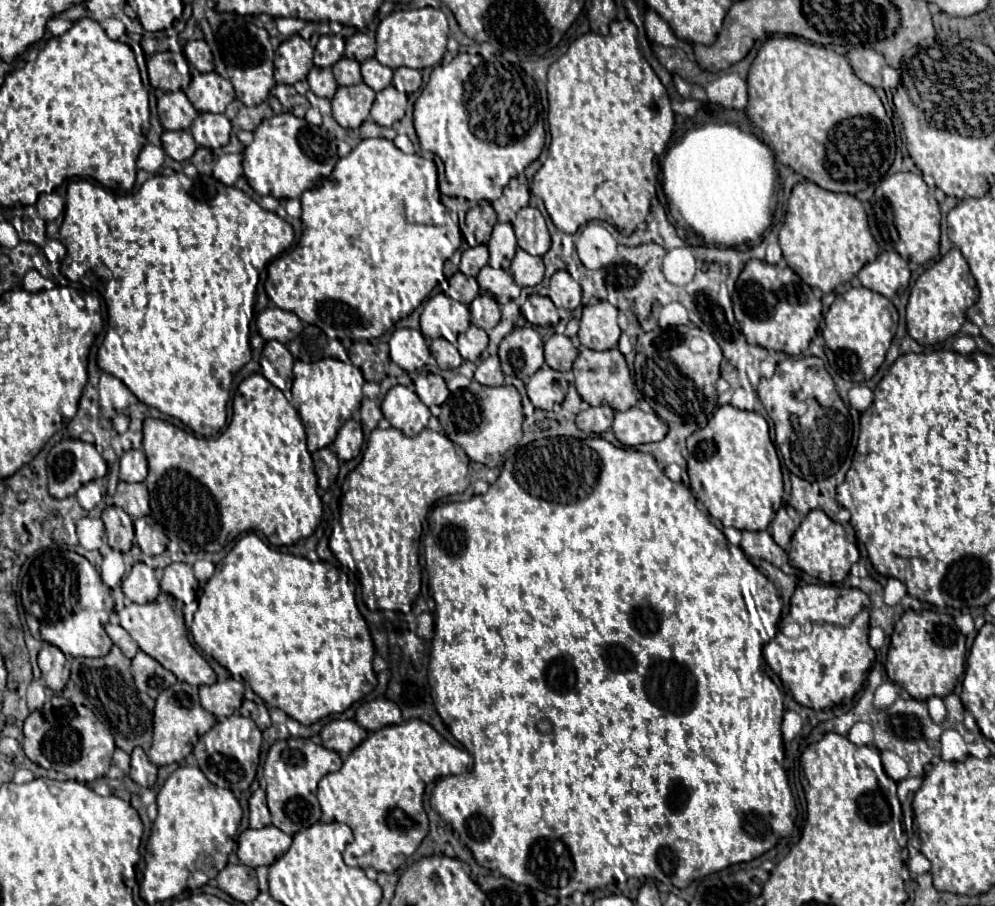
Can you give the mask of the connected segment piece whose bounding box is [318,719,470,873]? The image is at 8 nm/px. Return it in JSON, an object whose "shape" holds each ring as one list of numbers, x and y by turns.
{"shape":[[410,719,410,721,404,721,400,725,388,725,388,727,382,727,380,731,374,731,372,735,368,735,368,739,364,739,364,743,360,743,360,747,356,747,348,759,344,761,342,769,336,771,336,773,328,773,322,777,322,781,318,783,318,801,320,801,320,807,322,807,322,821,324,823,346,823,352,833,354,833,354,841,348,843,348,847,344,849,344,861,346,865,350,867,372,867,376,871,384,871,384,873,394,873,396,869,400,869,404,865,404,861,418,849,420,841,428,835,428,817,424,813,424,807,422,807,422,795,425,793,426,785,440,777,448,775,458,775,458,773,464,773,470,765,470,755,464,751,464,749,458,749,454,747,452,743,448,743,434,727,430,727,428,723,424,723,422,719]]}

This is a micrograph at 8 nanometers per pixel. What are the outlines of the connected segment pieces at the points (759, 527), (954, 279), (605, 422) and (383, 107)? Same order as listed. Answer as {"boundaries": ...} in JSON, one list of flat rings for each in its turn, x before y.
{"boundaries":[[[732,405,718,407,708,425,686,439,686,461,692,494,724,527,736,527,740,531,764,531,770,525,778,507,782,505,783,476,776,447,770,441,768,423,760,413,742,411]],[[952,247,940,261,928,267,910,289,906,305,908,333,920,345,934,345,956,335,966,321,966,309,978,301,978,287,958,247]],[[598,405,598,407,586,407,576,415,576,425,584,433,604,433,612,425,614,411,608,405]],[[388,85,384,91,380,91,376,95,376,101,370,109,370,117,374,123,386,125,386,127,392,127,396,121,400,121,404,117,404,109,400,107,396,87]]]}

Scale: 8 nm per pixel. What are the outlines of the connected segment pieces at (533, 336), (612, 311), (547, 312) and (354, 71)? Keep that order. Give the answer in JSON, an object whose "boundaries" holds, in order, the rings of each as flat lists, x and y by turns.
{"boundaries":[[[514,327,498,349,504,375,516,375,518,379,534,375,544,365,542,345,542,337,532,327]],[[598,301,596,305,588,305,582,311,580,317,580,331,578,331,578,339,584,347,594,349,594,351,606,351,618,345,618,337,620,337,620,327,618,327,618,309,614,305,610,305,608,301]],[[530,295,522,305,521,311,532,325,555,327,560,321,558,309,554,307,554,303,542,295]],[[342,57,334,67,334,77,338,81,338,85,356,85,362,81,362,75,360,75,360,63,356,63,354,59,346,59]]]}

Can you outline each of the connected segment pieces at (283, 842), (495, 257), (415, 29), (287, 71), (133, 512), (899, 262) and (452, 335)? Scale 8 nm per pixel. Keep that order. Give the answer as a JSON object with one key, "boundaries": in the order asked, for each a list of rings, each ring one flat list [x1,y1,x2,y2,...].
{"boundaries":[[[274,825,262,829,246,829,238,837,238,859,246,867,272,865,288,851,292,837]],[[496,223,494,233,488,241,488,249,490,249,488,265,494,269,508,271,510,261,516,253,516,237,514,237,510,223]],[[422,7,422,9,402,9,386,15,376,31,376,59,390,67,412,67,424,69,430,65,438,65,446,53,448,39,448,21,440,9]],[[292,35,280,43,274,59,276,83,294,85,296,81,304,81,312,67,312,53,314,49,300,35]],[[120,481,114,495,114,505,122,507,132,519,144,517,150,513,148,489,144,483,124,483]],[[882,251,872,263,866,263,858,273,860,283,888,299,904,291,910,283,908,263,896,251]],[[446,292,430,297,420,315,420,331,424,337,444,337,450,343,456,343,456,337,470,324,469,305,454,301]]]}

